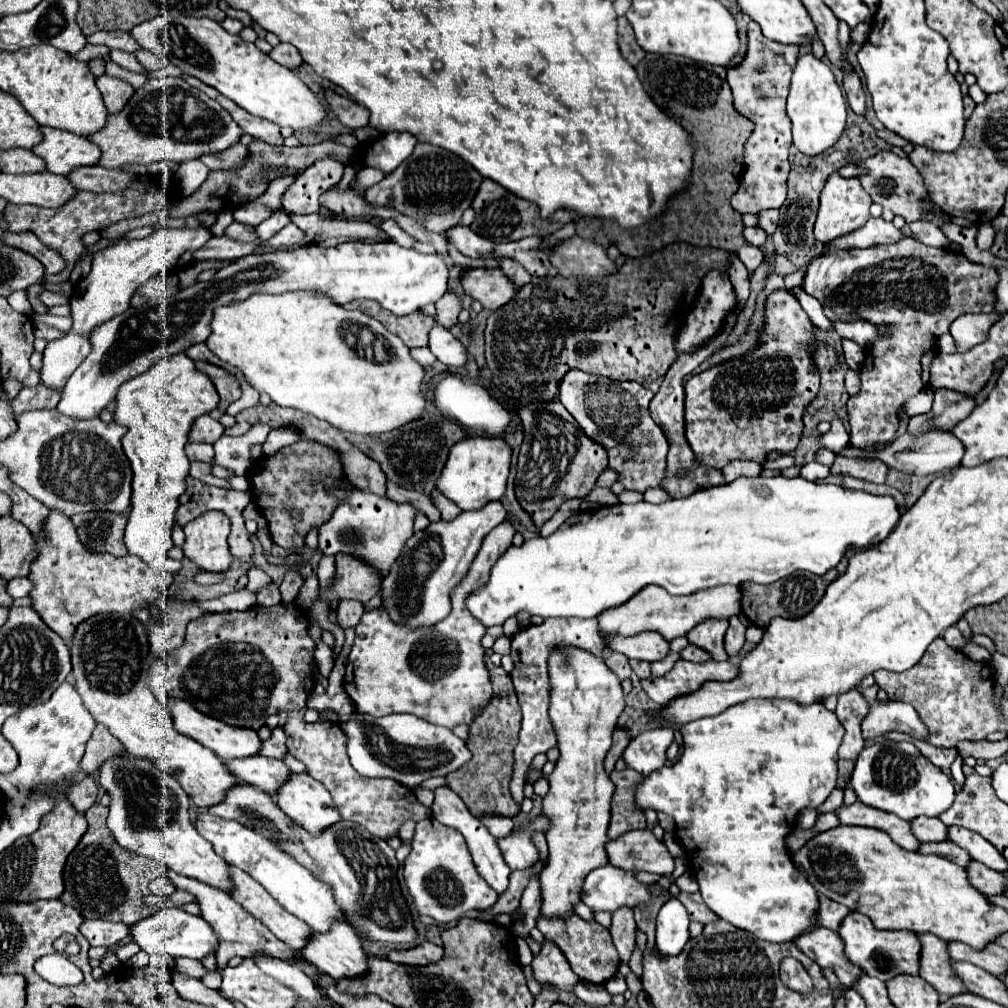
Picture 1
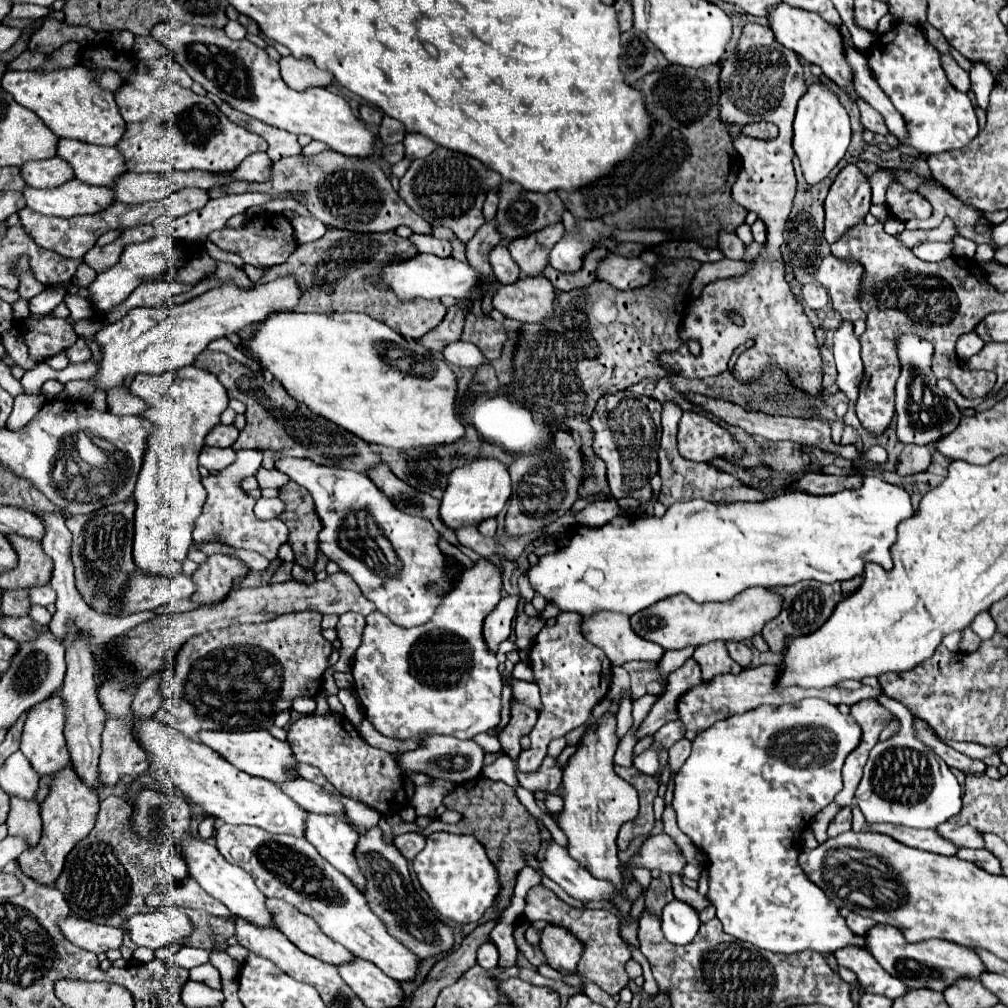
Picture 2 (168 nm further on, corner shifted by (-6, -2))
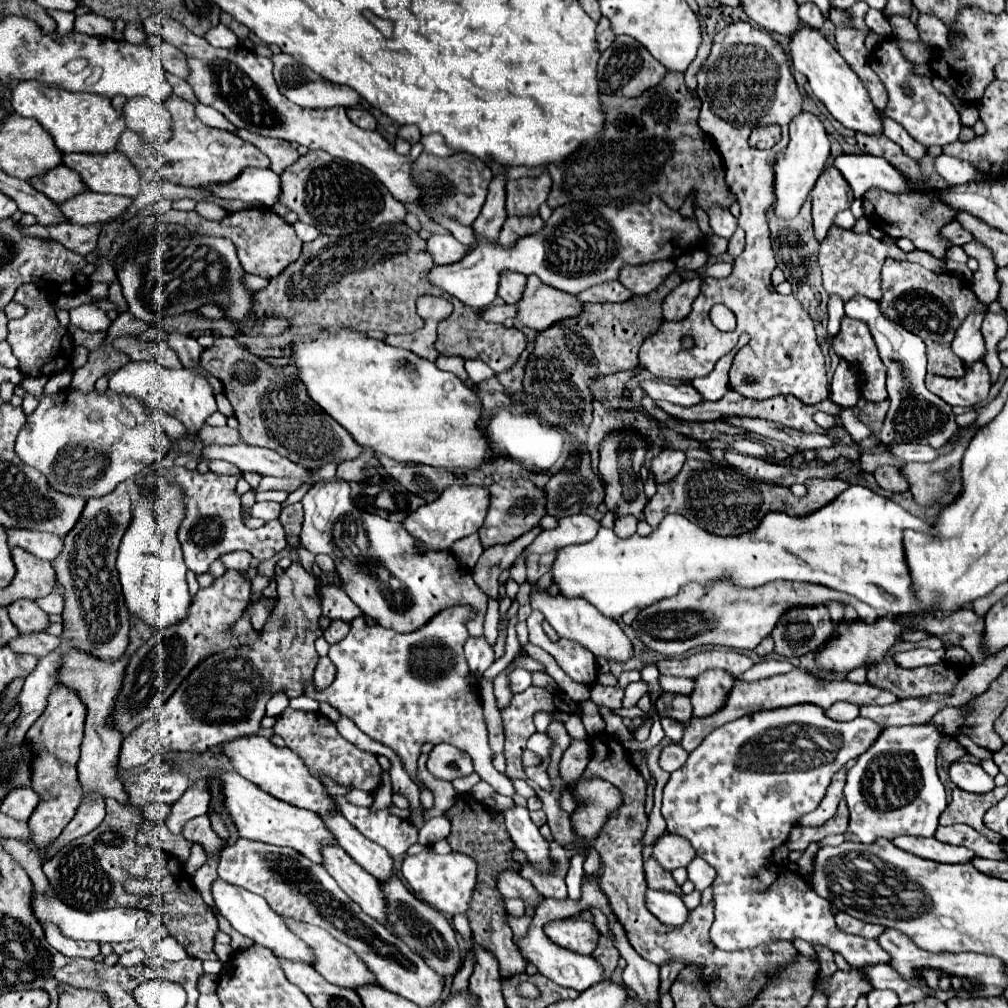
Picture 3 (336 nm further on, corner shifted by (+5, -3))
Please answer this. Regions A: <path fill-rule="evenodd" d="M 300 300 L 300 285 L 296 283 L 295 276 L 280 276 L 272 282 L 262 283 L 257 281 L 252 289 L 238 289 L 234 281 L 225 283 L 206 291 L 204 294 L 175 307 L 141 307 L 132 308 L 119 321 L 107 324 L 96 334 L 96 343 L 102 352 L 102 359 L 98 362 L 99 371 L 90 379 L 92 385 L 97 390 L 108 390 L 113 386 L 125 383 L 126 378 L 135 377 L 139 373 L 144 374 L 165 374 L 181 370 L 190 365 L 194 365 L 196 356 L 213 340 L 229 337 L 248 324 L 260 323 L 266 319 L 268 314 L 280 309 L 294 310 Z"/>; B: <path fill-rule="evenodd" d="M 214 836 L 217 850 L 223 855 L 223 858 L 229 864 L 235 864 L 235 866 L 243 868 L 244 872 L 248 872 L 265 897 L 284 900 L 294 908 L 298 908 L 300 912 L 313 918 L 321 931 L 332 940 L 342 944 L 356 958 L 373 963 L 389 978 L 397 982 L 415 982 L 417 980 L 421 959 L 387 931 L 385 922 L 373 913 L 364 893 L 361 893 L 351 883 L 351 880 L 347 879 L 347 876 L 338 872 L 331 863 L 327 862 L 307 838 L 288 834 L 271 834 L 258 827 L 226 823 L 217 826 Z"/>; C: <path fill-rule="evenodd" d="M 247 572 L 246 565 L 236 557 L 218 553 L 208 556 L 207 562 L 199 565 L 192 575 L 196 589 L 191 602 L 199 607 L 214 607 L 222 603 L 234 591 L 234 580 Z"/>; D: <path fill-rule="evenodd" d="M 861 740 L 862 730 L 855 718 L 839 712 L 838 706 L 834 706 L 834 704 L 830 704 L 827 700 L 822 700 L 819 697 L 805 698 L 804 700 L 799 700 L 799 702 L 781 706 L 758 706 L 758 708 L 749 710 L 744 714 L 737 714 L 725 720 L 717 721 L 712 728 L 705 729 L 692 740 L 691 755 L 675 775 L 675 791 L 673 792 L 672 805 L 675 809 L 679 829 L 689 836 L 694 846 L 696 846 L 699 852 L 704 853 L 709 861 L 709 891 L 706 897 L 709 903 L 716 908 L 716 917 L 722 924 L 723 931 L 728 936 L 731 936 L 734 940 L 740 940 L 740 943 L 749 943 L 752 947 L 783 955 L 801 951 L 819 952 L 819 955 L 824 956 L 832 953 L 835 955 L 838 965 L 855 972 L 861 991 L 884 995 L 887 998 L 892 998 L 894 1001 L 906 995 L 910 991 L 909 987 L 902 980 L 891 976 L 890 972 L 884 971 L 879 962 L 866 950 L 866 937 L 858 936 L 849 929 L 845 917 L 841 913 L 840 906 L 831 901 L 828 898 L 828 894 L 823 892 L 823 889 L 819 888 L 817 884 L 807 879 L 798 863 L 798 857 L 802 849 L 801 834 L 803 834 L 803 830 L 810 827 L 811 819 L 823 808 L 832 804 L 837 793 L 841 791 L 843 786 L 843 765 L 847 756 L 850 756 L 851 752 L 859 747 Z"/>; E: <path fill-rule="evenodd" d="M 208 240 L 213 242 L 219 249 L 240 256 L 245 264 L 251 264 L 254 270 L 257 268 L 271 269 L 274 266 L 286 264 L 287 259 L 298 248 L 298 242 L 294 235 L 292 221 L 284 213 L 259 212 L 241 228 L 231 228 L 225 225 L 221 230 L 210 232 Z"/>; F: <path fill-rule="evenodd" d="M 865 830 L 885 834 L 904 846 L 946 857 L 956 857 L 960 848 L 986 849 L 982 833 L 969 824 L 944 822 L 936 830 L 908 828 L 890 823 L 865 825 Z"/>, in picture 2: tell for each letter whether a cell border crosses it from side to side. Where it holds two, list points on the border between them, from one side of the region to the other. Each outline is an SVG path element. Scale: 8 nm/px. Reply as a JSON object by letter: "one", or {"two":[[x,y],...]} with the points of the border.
{"A":"one","B":"one","C":"one","D":{"two":[[865,949],[847,946],[833,953]]},"E":"one","F":{"two":[[935,831],[948,839],[960,847]]}}

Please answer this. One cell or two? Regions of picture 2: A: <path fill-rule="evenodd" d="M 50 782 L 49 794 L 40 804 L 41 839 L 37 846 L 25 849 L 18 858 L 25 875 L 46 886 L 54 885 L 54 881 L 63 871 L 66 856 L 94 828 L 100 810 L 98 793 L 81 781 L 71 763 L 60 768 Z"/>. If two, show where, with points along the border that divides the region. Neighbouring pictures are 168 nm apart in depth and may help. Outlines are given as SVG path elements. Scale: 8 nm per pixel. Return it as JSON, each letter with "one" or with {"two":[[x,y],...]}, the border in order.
{"A":"one"}

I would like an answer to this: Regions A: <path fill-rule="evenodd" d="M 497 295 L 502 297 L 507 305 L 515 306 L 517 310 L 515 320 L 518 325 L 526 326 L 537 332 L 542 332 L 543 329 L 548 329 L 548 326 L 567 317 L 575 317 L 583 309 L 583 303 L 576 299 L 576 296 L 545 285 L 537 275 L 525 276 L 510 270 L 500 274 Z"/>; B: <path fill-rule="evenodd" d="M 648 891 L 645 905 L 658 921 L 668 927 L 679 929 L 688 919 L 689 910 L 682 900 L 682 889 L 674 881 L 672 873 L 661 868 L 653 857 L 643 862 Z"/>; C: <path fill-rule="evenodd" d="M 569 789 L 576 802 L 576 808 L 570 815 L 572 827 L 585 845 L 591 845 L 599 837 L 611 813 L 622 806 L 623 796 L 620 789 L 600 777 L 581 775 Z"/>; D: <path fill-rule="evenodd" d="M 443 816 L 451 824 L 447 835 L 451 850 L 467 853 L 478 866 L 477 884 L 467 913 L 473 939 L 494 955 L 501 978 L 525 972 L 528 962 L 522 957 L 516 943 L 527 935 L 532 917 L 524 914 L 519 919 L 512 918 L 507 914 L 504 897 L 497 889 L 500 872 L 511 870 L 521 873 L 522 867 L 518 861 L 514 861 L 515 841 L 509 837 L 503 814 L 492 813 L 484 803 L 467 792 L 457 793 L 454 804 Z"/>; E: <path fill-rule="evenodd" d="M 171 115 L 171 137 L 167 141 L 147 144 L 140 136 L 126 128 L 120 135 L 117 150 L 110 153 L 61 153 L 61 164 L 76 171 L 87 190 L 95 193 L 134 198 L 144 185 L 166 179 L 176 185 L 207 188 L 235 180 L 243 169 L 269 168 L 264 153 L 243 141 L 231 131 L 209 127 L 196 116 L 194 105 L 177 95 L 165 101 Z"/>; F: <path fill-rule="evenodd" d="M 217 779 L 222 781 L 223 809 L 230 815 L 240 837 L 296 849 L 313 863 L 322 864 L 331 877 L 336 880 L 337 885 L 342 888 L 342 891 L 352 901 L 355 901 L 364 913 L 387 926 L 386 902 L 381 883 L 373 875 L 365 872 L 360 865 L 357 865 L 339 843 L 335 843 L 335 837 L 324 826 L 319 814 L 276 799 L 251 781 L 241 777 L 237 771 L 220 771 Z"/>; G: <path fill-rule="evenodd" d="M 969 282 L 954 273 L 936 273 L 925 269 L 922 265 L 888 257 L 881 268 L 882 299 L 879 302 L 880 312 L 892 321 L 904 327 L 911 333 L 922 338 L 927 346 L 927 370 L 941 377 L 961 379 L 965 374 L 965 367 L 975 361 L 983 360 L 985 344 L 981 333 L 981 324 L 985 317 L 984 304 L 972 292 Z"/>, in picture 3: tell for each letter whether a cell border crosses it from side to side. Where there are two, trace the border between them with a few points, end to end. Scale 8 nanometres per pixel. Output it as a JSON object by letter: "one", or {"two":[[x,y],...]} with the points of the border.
{"A":{"two":[[527,276],[523,291],[514,305]]},"B":{"two":[[649,889],[673,892],[680,898]]},"C":"one","D":{"two":[[507,914],[506,922],[511,929],[512,938],[516,942]]},"E":{"two":[[116,150],[119,150],[131,162],[142,184]]},"F":{"two":[[334,842],[326,843],[320,849],[321,863]]},"G":{"two":[[981,310],[972,311],[960,323],[954,331],[950,343],[951,350],[966,364]]}}

